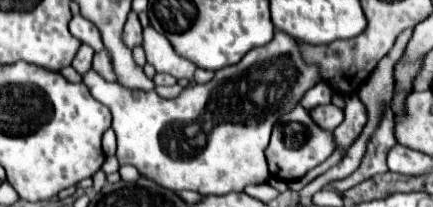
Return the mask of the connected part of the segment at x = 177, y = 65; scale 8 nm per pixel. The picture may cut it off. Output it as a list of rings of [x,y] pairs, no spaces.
[[[152,26],[144,28],[144,42],[142,42],[142,46],[146,50],[148,62],[156,68],[156,72],[172,74],[178,80],[180,78],[186,78],[186,80],[194,78],[196,66],[190,60],[178,56],[178,52],[174,52],[170,40],[166,40],[166,36],[156,32]]]

